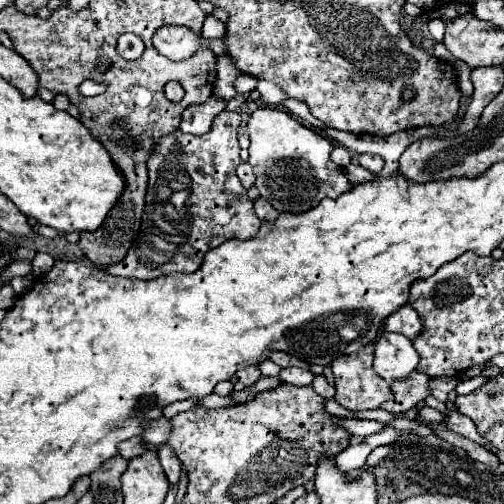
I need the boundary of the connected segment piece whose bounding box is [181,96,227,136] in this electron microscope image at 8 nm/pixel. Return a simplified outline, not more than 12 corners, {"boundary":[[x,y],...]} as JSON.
{"boundary":[[215,96],[201,106],[189,106],[181,130],[207,134],[213,118],[225,110]]}

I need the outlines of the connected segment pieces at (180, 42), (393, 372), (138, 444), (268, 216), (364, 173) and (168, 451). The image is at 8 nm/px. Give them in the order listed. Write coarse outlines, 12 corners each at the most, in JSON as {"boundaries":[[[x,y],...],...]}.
{"boundaries":[[[175,26],[157,30],[153,44],[169,60],[185,60],[205,38]],[[393,332],[375,340],[373,370],[387,384],[419,362],[411,340]],[[141,438],[119,444],[119,454],[125,460],[145,452]],[[263,198],[255,200],[255,214],[263,222],[279,216]],[[349,164],[345,172],[353,186],[373,180],[363,166]],[[169,444],[157,448],[171,484],[179,482],[181,464]]]}

